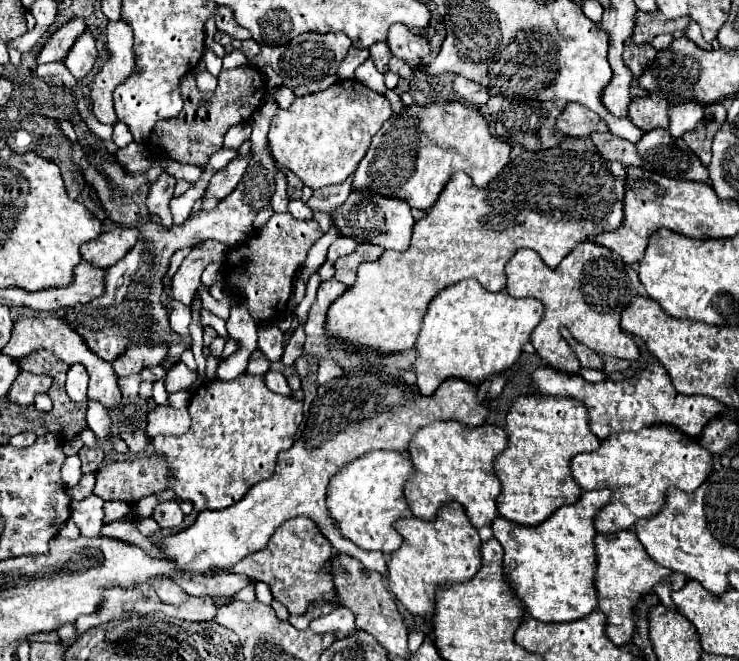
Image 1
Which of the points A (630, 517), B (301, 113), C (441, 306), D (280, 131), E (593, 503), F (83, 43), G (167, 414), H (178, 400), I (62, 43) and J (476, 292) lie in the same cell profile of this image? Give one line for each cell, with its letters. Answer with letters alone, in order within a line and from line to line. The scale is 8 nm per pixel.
A
B D
C J
E
F
G
H
I

